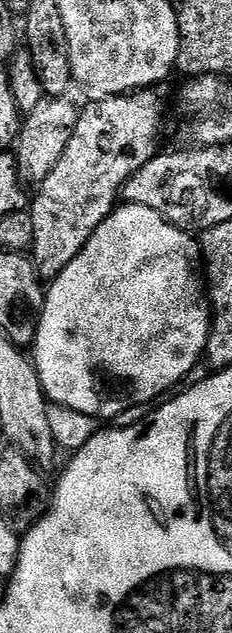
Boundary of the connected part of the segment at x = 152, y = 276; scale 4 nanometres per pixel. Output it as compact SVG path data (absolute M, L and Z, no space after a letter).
M125 203L117 207L112 217L101 226L96 235L92 237L92 241L80 252L79 258L51 281L44 306L44 317L36 332L34 363L40 372L40 381L44 383L44 393L53 405L69 408L78 414L99 418L101 421L102 419L112 420L115 416L130 411L131 408L140 408L143 404L158 399L159 396L167 397L169 395L167 392L175 384L182 383L199 366L200 360L202 364L208 350L208 342L214 335L214 312L210 307L209 297L205 293L204 296L200 293L200 280L196 277L196 263L201 263L202 248L197 241L195 244L192 240L195 239L189 233L173 226L166 218L162 218L162 214L141 204Z

